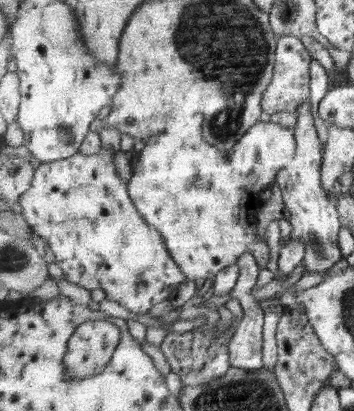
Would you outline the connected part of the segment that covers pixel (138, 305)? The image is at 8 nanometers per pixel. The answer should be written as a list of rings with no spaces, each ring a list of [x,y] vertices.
[[[102,148],[100,153],[84,155],[79,152],[68,159],[37,167],[32,187],[21,195],[17,209],[26,217],[31,230],[46,240],[71,283],[82,288],[101,289],[107,299],[118,302],[135,314],[145,314],[158,303],[174,298],[187,275],[171,257],[162,235],[139,213],[129,194],[129,184],[120,178],[114,167],[114,149]]]

